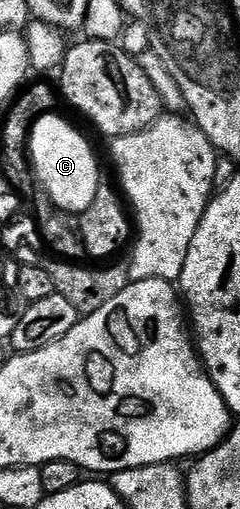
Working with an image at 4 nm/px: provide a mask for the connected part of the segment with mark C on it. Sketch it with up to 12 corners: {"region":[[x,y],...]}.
{"region":[[46,115],[27,157],[61,209],[91,207],[103,173],[88,139]]}

